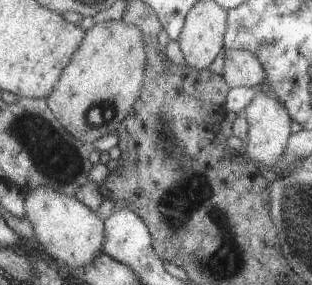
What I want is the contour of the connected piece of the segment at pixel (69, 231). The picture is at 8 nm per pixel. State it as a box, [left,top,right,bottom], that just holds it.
[24,187,105,269]

